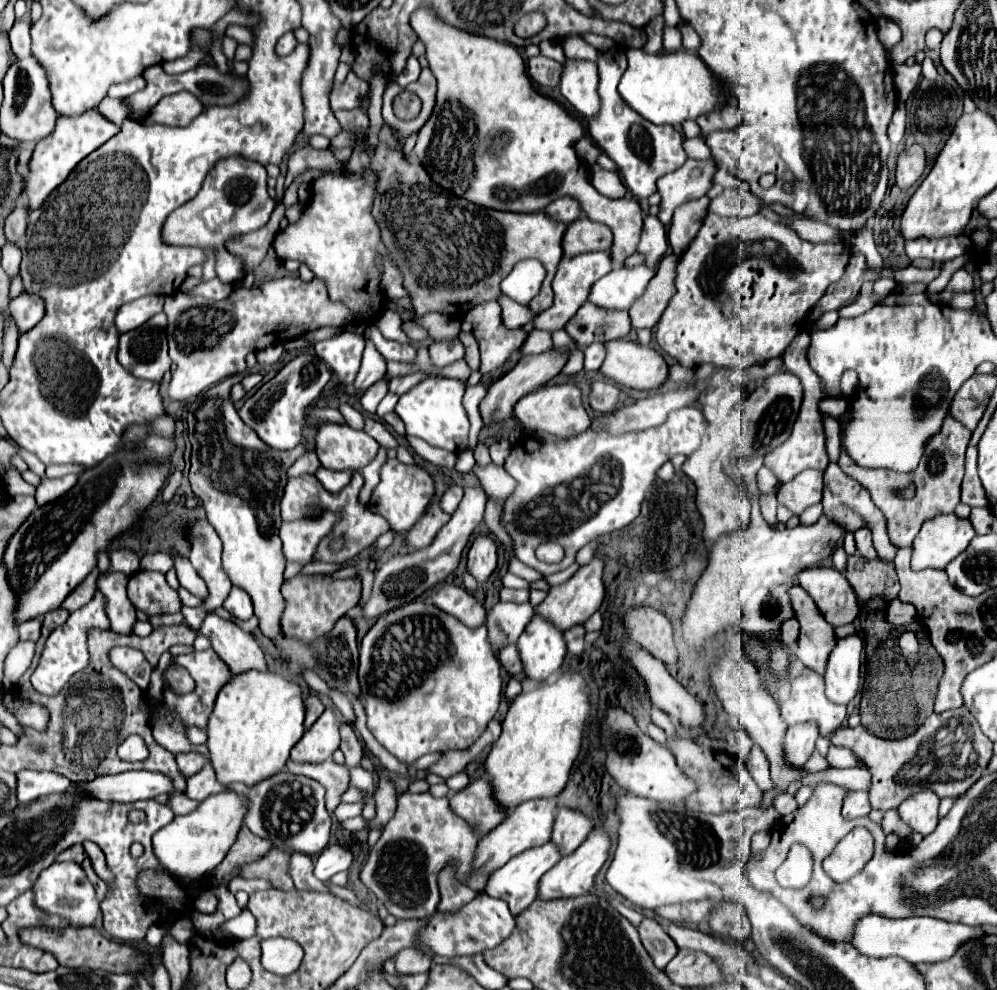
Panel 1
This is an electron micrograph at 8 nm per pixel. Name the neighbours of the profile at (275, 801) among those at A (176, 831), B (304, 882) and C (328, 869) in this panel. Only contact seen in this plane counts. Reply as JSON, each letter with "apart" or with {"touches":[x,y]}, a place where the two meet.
{"A":{"touches":[247,797]},"B":{"touches":[301,853]},"C":{"touches":[321,850]}}

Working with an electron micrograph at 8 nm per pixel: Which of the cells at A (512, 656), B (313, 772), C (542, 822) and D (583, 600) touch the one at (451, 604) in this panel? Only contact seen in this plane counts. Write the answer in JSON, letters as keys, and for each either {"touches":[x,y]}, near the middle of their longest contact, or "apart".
{"A":"apart","B":"apart","C":"apart","D":"apart"}

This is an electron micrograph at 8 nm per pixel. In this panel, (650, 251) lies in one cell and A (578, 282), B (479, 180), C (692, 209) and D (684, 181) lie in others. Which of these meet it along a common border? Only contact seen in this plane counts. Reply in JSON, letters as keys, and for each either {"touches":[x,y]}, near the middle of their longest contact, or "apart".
{"A":"apart","B":{"touches":[640,235]},"C":{"touches":[667,238]},"D":{"touches":[661,222]}}

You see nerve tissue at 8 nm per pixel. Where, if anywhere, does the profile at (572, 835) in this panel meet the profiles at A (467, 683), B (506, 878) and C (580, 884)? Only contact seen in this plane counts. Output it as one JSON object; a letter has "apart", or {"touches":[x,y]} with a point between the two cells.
{"A":"apart","B":{"touches":[558,846]},"C":{"touches":[579,844]}}

